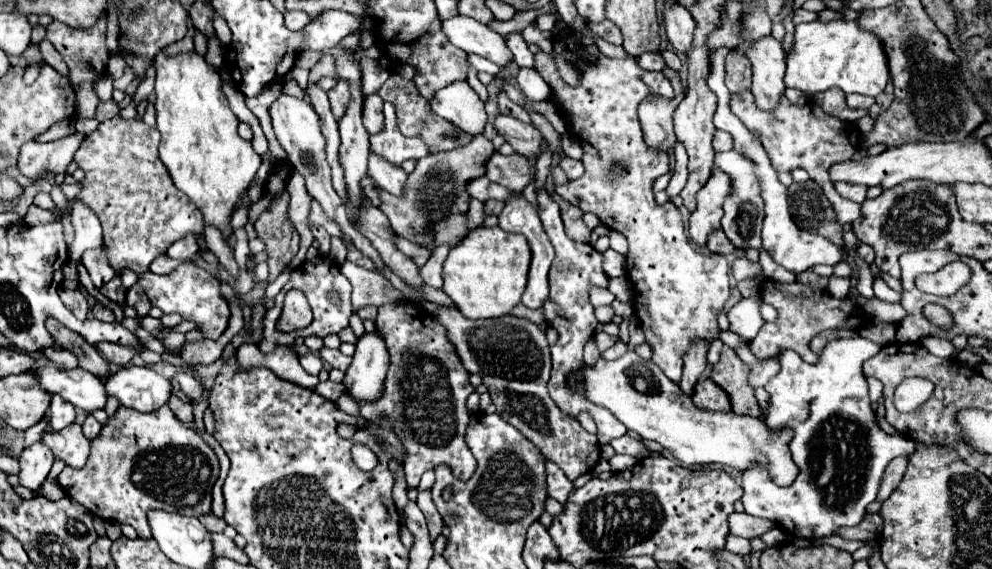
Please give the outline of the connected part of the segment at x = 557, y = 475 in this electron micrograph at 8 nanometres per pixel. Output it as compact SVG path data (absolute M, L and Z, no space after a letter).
M546 459L546 489L548 495L554 497L556 501L566 501L568 493L574 489L568 477L564 477L562 469L558 469L558 465L554 465L554 461L548 459Z

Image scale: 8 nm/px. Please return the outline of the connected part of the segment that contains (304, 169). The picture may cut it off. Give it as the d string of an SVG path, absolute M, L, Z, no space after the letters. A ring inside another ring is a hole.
M280 95L270 107L268 107L272 127L276 133L278 143L286 151L288 163L306 179L308 193L322 205L324 213L334 221L336 209L342 205L342 199L338 199L338 193L334 193L334 187L330 185L330 165L326 161L326 139L320 131L320 117L316 109L306 99L296 99L290 95Z

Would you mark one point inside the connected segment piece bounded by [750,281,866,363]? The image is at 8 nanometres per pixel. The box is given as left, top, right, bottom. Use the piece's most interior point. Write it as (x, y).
(804, 312)

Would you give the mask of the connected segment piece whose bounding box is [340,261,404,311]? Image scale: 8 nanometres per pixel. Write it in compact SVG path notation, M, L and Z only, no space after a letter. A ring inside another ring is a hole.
M344 261L340 271L352 283L352 305L354 311L364 305L380 307L386 301L404 301L404 295L392 285L382 285L382 277L374 277L374 271L364 271L356 263Z

